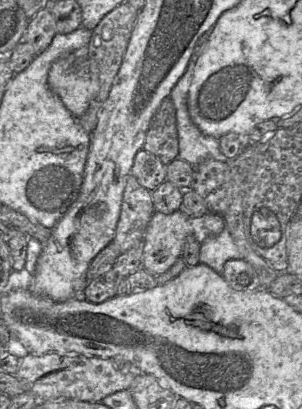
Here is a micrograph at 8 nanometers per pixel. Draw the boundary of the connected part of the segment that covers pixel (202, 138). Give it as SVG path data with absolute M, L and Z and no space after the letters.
M196 61L189 62L183 76L170 93L170 99L176 108L176 124L179 140L178 158L196 167L206 159L222 160L219 139L204 134L191 120L187 98L193 78Z

